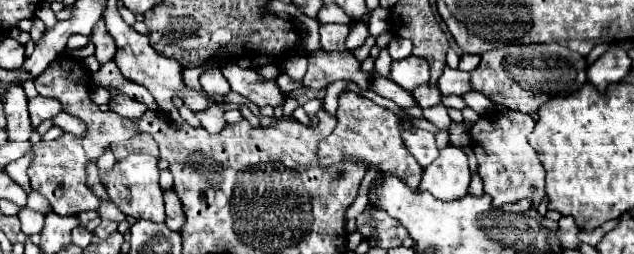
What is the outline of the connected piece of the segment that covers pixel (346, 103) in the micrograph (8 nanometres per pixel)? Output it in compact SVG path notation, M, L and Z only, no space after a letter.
M351 91L341 93L337 108L337 127L329 137L325 137L319 143L317 149L319 165L329 167L339 161L353 161L353 163L361 161L367 167L377 167L379 173L393 173L401 177L401 181L405 181L413 191L417 191L423 169L417 165L413 155L405 149L401 141L401 133L403 133L401 119L397 119L393 111L379 107L371 99L361 97L357 93Z

